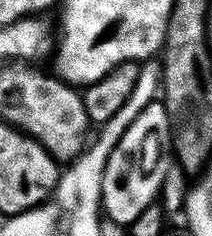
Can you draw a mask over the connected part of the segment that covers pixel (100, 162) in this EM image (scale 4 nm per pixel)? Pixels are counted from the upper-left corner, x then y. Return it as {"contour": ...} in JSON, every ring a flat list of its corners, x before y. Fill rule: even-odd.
{"contour":[[148,60,141,65,138,82,135,84,134,92,130,94,129,100,126,100,122,108,110,120,104,122,99,127,100,134,97,136,94,144,92,146,90,144,86,149,83,149,77,155,77,158,61,173,60,180,57,182,57,187,54,191,57,199,59,197,64,198,69,194,70,197,84,202,89,194,93,198,94,203,101,203,101,186,104,183,105,166,108,163,110,152,117,146,118,140,125,134,126,128,137,119,145,107,153,103,155,99,153,97,155,94,157,97,160,88,161,76,162,68,157,61]]}

